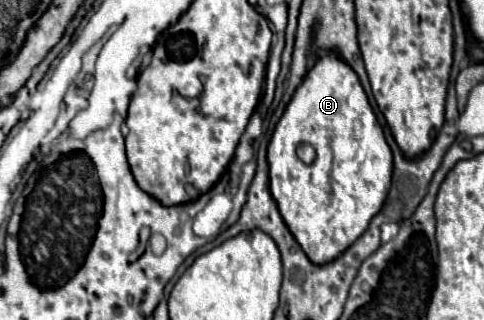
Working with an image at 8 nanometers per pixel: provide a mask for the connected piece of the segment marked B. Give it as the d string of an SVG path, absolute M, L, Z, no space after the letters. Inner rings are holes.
M323 51L317 57L317 65L307 71L303 83L297 87L269 141L267 161L269 187L273 199L277 201L279 213L309 261L315 265L325 265L337 259L357 237L361 237L361 233L365 233L369 221L383 207L391 185L393 153L357 73L335 51ZM299 143L311 143L315 147L317 157L313 165L305 165L301 159L297 159L295 149Z

